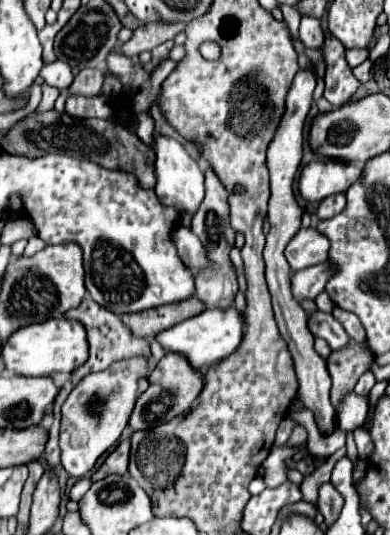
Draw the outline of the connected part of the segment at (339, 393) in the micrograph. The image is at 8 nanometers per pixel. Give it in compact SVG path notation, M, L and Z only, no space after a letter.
M334 307L332 315L342 323L342 327L346 329L346 333L350 337L350 343L344 349L332 351L326 359L326 367L332 377L330 399L332 399L334 409L338 409L340 403L344 401L344 397L354 391L358 377L364 371L370 371L370 365L374 363L374 355L372 355L372 351L368 351L368 345L364 341L366 339L364 327L362 327L360 319L356 319L354 313Z

